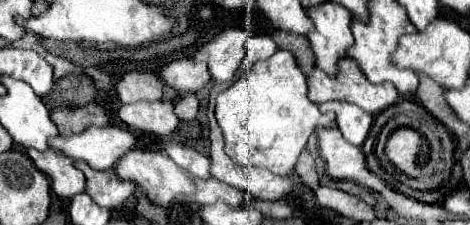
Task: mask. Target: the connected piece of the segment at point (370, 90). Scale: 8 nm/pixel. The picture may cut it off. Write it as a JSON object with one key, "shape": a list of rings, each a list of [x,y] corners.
{"shape":[[[349,57],[339,63],[339,73],[335,77],[325,75],[321,69],[313,69],[307,83],[309,83],[309,99],[317,105],[321,105],[325,101],[347,101],[347,103],[361,107],[363,111],[369,111],[371,115],[379,115],[383,109],[387,109],[399,101],[399,93],[397,93],[393,83],[373,85],[365,75],[361,75],[361,69]]]}

